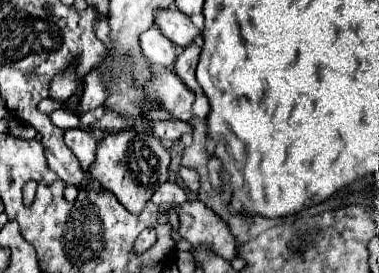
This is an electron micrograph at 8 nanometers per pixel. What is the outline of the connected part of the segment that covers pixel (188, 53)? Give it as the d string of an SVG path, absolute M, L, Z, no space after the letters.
M197 36L191 44L187 44L187 46L183 48L183 56L179 56L177 62L175 62L175 72L177 72L177 76L179 76L193 92L199 90L199 84L197 84L197 80L195 80L195 68L197 68L197 62L199 62L201 44L203 44L203 40Z

